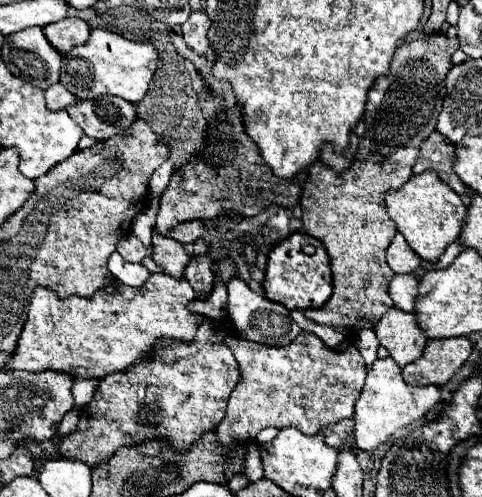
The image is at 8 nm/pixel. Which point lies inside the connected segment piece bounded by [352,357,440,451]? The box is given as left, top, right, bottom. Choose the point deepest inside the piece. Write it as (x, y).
(386, 403)

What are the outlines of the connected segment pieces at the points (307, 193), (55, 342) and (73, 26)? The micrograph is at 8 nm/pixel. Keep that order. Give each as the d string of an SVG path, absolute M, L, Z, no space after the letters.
M440 33L440 35L432 35L432 41L428 41L428 39L414 39L414 41L410 41L410 43L402 43L402 45L396 49L396 53L394 53L394 59L392 59L392 63L390 63L390 73L384 75L384 77L380 77L380 79L376 79L376 83L374 83L372 89L368 91L368 103L366 103L366 111L364 111L366 133L364 133L364 137L362 137L360 143L358 143L358 151L356 151L356 157L354 157L350 169L344 171L344 173L340 173L340 175L336 175L336 173L334 173L328 165L324 165L320 159L318 159L316 163L312 163L312 167L308 169L308 177L306 177L306 185L304 185L302 201L300 201L300 207L302 207L302 223L304 223L304 231L306 231L308 235L320 239L320 241L324 243L326 251L328 251L330 267L332 267L333 293L324 306L318 309L306 309L304 313L306 313L306 317L310 317L310 319L316 321L316 323L342 321L342 335L344 335L346 341L350 341L350 343L356 341L358 331L360 331L362 327L374 327L374 325L380 321L380 317L392 307L392 299L390 299L390 295L388 295L388 283L390 283L390 279L394 277L394 273L392 273L392 269L390 269L388 263L386 263L386 249L388 249L388 245L390 245L390 239L396 235L396 223L394 223L392 217L388 217L388 213L386 213L386 201L384 201L384 197L386 197L386 193L388 193L390 189L402 187L402 185L412 177L412 165L414 165L416 159L418 159L420 145L428 139L428 135L430 135L432 131L436 131L436 119L438 119L438 113L440 113L440 109L442 109L442 101L444 101L444 95L446 95L446 83L444 83L444 81L446 81L446 75L448 75L448 71L450 71L450 67L452 67L452 55L454 55L454 51L458 51L458 39L456 39L456 37L450 39L450 37L442 35L442 33Z
M150 275L148 283L138 289L128 287L120 281L112 281L106 285L106 289L96 291L90 299L72 295L66 301L60 301L54 291L36 289L28 307L28 321L20 333L16 351L12 355L12 361L8 361L4 369L22 369L30 373L60 371L74 375L74 379L96 379L106 377L114 371L124 371L128 365L148 359L152 349L156 347L156 341L162 337L176 341L192 341L200 325L200 315L190 313L186 305L194 299L194 295L194 289L184 277L176 279L168 275Z
M66 17L66 19L60 19L52 25L46 25L44 35L50 41L50 45L56 47L60 51L60 55L64 55L64 53L68 53L68 49L88 41L90 27L82 19Z

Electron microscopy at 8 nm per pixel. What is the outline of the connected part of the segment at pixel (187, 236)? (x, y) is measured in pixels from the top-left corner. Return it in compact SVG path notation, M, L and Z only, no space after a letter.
M192 219L184 225L178 225L176 229L170 231L170 237L180 241L182 245L188 245L188 243L194 243L198 237L202 237L206 231L206 225L202 219Z

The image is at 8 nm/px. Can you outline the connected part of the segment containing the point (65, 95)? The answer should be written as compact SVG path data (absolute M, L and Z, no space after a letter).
M62 83L50 85L50 87L44 91L44 97L46 97L46 105L48 105L50 111L66 109L68 105L74 105L74 103L76 103L76 97L74 97Z

